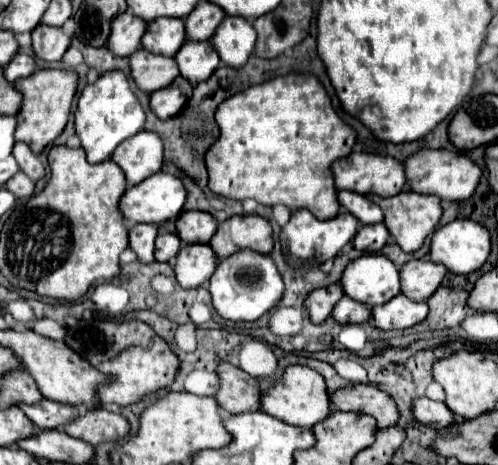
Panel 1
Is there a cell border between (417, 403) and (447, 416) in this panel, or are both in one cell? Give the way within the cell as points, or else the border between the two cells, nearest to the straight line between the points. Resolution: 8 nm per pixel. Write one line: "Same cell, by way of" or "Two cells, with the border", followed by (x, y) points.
Same cell, by way of (434, 418)

